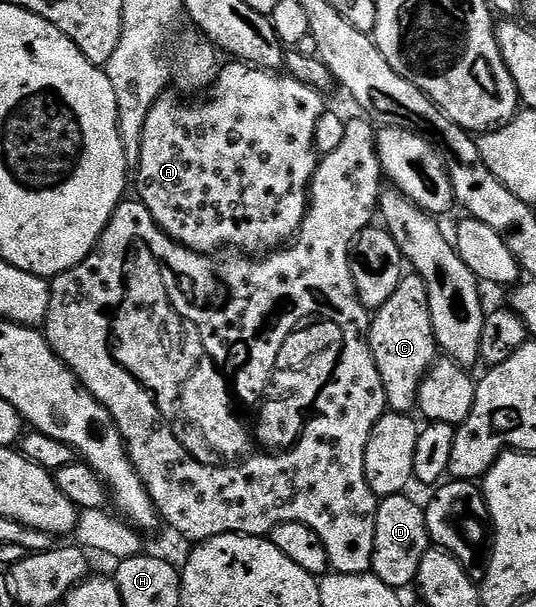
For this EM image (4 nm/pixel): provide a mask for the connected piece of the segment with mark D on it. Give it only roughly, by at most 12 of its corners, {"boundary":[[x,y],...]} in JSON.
{"boundary":[[381,497],[372,575],[395,590],[417,581],[432,547],[425,507]]}

